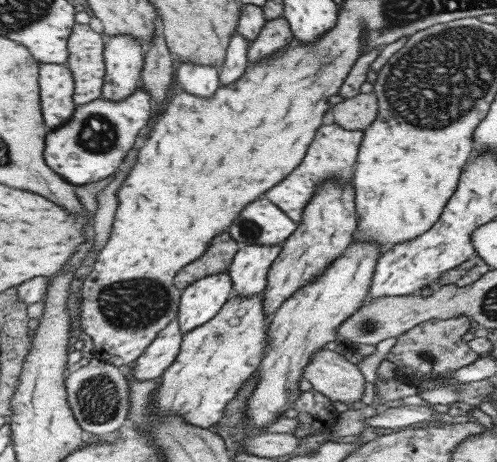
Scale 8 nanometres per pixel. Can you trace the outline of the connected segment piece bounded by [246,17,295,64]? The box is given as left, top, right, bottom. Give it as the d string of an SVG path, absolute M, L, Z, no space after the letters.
M275 18L275 20L265 21L265 24L257 38L248 43L247 60L248 64L257 64L269 56L273 56L277 50L287 46L294 40L294 36L285 18Z

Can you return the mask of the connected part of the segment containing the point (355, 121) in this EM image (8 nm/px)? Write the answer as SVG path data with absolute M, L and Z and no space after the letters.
M373 92L357 93L330 106L333 123L345 130L364 130L377 117L377 99Z

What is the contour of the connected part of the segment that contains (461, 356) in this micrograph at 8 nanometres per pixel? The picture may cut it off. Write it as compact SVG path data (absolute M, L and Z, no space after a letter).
M465 315L446 319L429 319L426 322L421 322L395 338L395 344L389 350L385 360L395 365L394 372L398 377L406 380L413 389L416 386L425 389L459 387L463 383L449 377L449 374L481 357L473 350L469 350L467 344L461 340L469 327L470 322Z

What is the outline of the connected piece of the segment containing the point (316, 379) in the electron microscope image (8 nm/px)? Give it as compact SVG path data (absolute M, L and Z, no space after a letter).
M319 350L303 369L301 378L311 383L313 390L323 394L331 402L340 402L351 406L357 406L363 396L363 384L365 380L359 368L351 362L347 362L344 356L331 352L331 350Z

